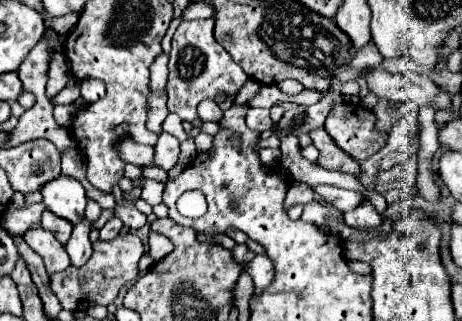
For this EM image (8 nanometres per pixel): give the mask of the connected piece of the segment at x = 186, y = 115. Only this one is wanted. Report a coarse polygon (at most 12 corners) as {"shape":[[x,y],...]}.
{"shape":[[181,22],[169,56],[169,112],[233,98],[247,78],[213,36]]}

